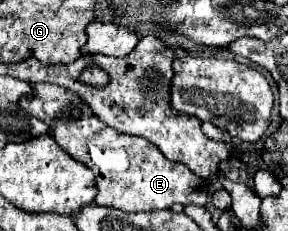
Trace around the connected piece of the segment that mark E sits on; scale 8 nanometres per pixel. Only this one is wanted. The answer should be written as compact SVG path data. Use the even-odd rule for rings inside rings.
M36 84L32 96L24 96L20 106L28 110L32 116L40 118L50 126L52 136L64 148L64 152L72 154L74 160L82 162L94 172L96 180L96 198L98 206L112 206L124 212L142 212L142 210L162 210L172 204L198 204L206 206L208 184L182 162L172 162L164 158L164 154L150 140L140 136L128 136L116 132L114 128L104 126L92 110L80 100L76 94L64 90L54 84Z

